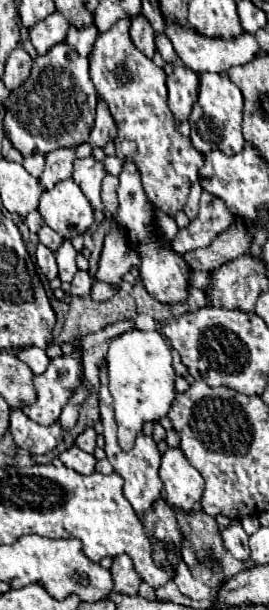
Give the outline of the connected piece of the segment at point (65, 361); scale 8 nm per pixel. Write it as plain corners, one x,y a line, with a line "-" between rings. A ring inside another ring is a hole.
120,321
120,323
114,323
114,325
102,329
100,333
96,333
96,335
86,335
86,337
82,337
80,343
78,343
78,347
72,351
72,355
68,355
68,357
64,355
64,357
50,359
48,369
46,369
42,375
34,377
34,387
36,387
36,393
38,393
36,403
30,405
30,407
24,407
22,411
24,411
32,421
36,421
36,423
40,423
40,425
52,425
52,423
58,419
58,415
60,415
60,411
64,409
64,405
68,403
68,399
72,397
74,389
80,385
80,377
82,377
80,355
82,355
84,351
88,351
90,347
94,347
94,343
104,341
106,337
121,335
126,331
132,330
132,327
134,327
132,321

